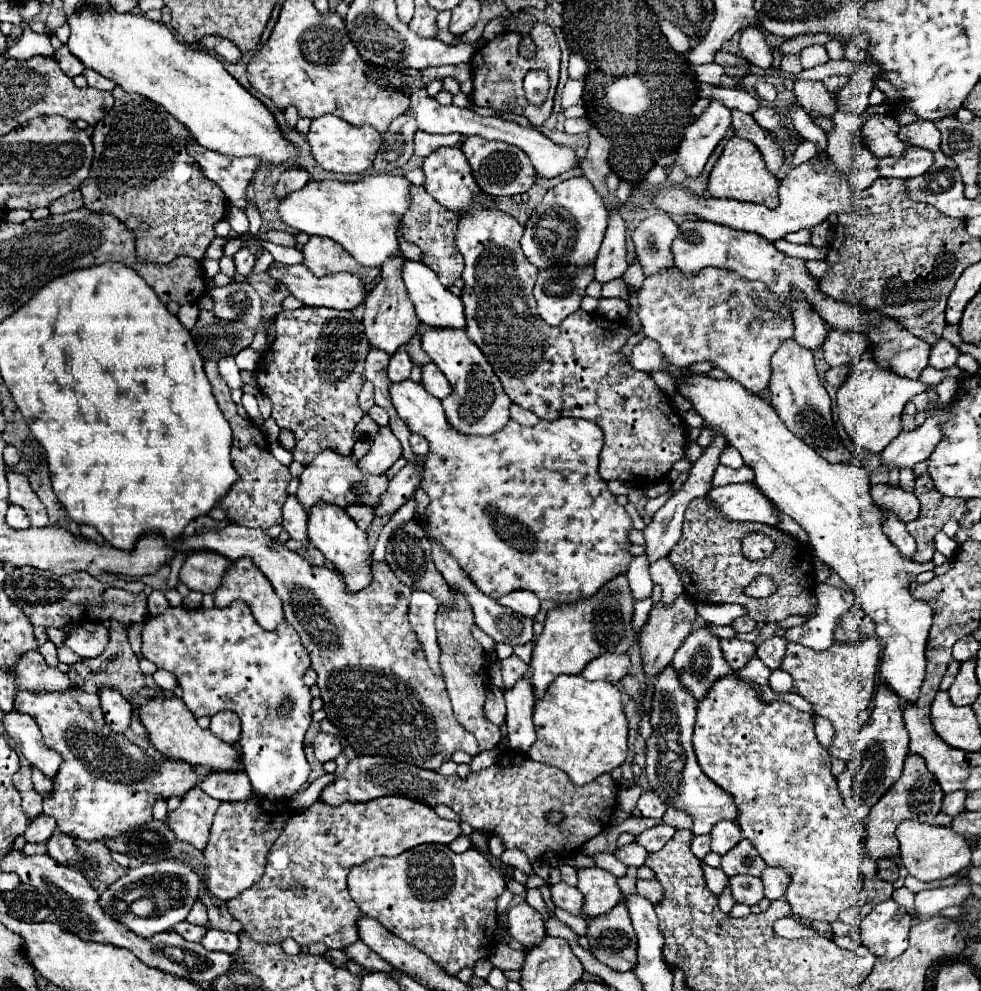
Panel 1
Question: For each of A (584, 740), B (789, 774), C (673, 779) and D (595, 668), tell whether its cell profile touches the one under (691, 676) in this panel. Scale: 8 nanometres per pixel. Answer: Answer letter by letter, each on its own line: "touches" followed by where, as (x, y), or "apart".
A: apart
B: touches (713, 683)
C: touches (683, 684)
D: apart

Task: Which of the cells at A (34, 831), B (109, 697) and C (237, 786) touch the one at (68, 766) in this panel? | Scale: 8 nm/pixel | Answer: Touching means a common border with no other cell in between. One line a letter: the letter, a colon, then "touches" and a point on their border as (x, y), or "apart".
A: touches (52, 819)
B: touches (105, 719)
C: touches (203, 777)

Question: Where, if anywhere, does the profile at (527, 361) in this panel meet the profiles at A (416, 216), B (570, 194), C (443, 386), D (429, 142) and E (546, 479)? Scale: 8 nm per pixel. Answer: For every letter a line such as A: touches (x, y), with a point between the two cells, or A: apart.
A: touches (456, 228)
B: touches (523, 251)
C: apart
D: touches (441, 147)
E: touches (591, 422)

